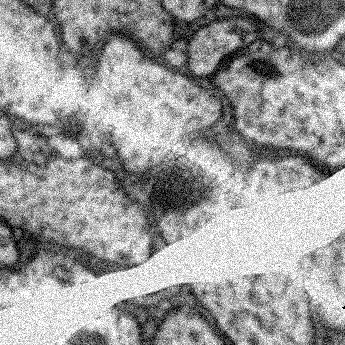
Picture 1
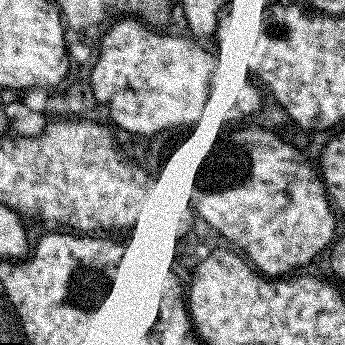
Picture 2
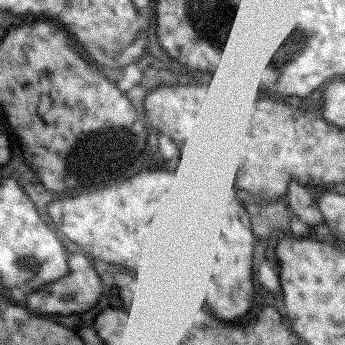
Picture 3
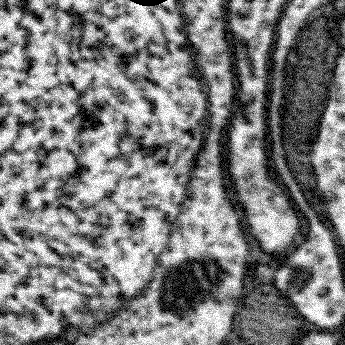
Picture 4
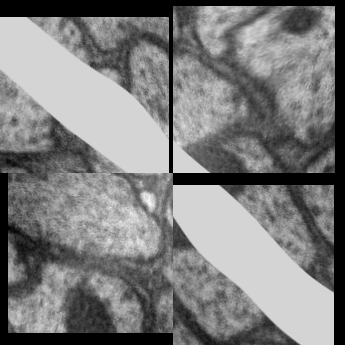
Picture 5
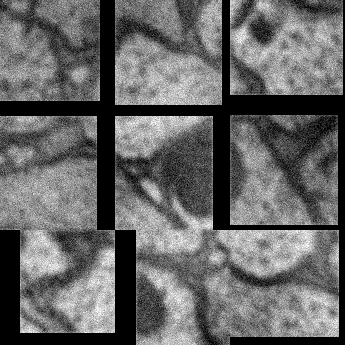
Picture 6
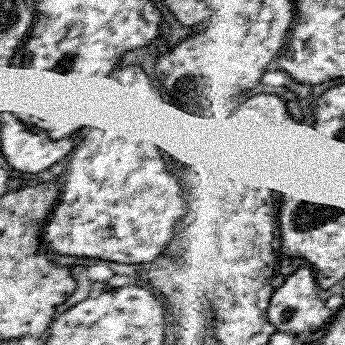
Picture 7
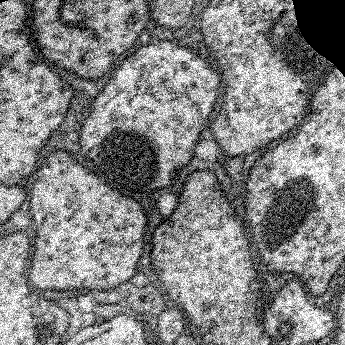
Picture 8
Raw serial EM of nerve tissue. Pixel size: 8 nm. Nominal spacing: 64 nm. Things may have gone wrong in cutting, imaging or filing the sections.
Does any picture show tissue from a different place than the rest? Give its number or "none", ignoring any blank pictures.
4

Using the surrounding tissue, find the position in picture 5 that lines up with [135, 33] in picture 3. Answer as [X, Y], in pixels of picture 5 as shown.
[166, 319]

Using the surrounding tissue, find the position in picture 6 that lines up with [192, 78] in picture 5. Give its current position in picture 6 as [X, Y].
[194, 73]

